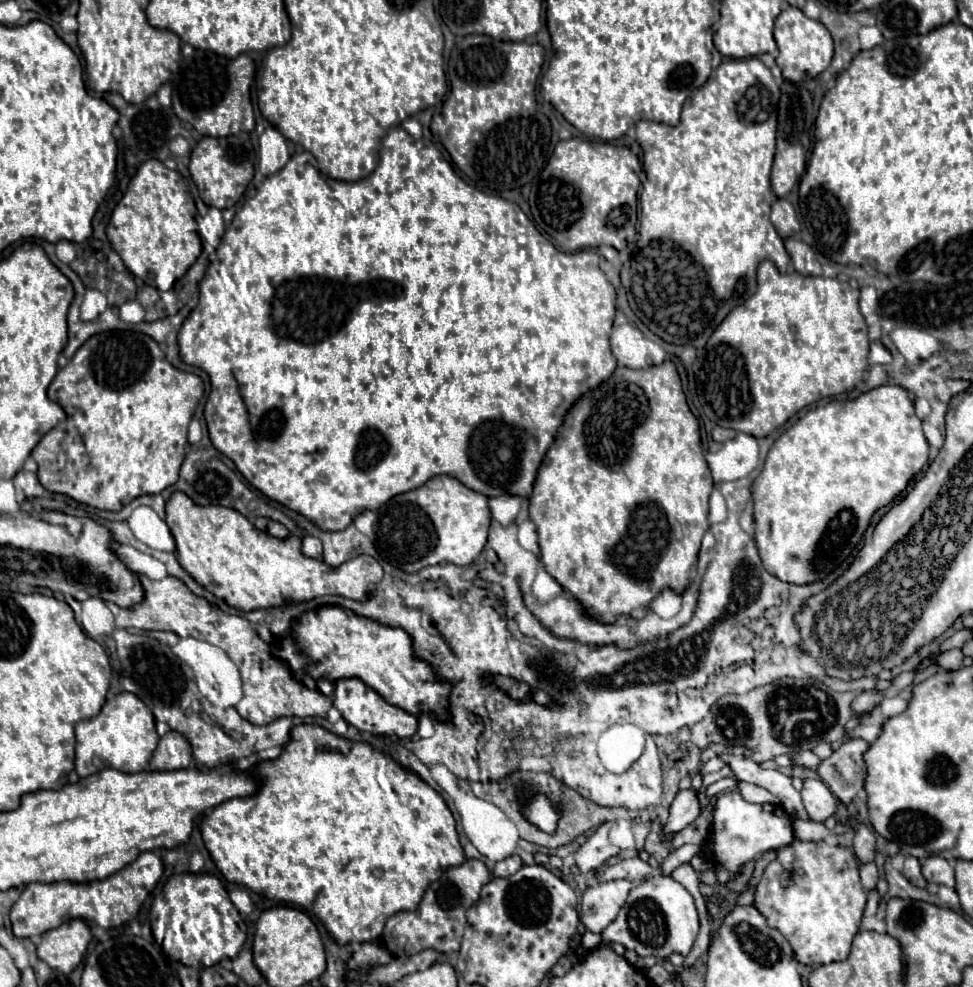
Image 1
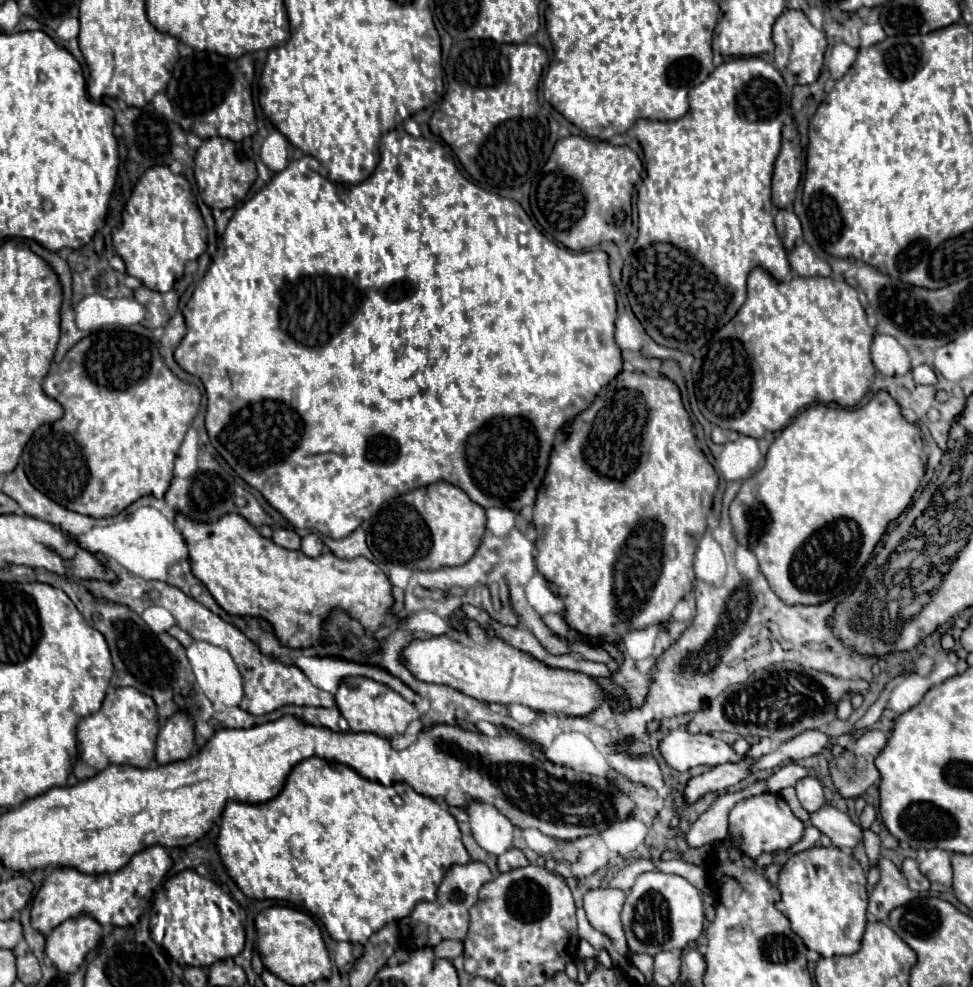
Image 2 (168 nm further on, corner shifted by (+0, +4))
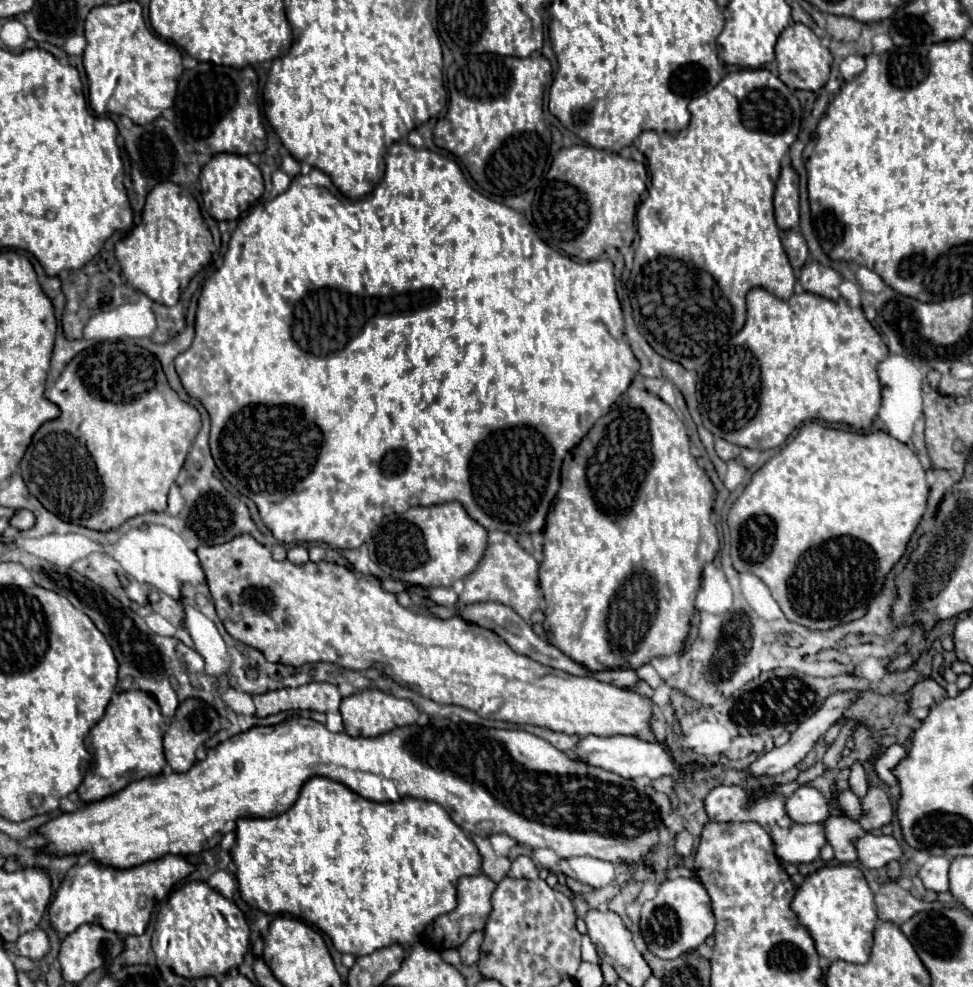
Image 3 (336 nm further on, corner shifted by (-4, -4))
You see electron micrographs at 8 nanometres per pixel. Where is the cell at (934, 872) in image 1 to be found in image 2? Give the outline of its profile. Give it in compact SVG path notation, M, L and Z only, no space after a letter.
M928 850L926 856L920 860L920 872L928 876L930 882L940 882L950 886L952 884L952 866L950 866L950 854L944 850Z

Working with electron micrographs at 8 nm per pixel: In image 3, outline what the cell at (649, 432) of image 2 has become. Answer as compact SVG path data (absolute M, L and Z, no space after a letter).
M630 386L610 408L606 416L596 420L590 432L582 438L578 446L574 446L564 462L560 476L560 490L554 498L554 504L546 516L546 526L540 530L543 550L539 566L540 588L546 600L546 636L548 640L560 648L566 656L584 664L588 670L606 670L606 668L638 668L646 664L654 656L670 656L682 650L682 642L690 630L690 616L694 612L696 592L700 588L700 572L704 564L712 562L718 552L718 530L712 522L712 504L716 498L716 488L706 476L706 472L696 464L696 458L690 454L690 438L686 436L684 422L676 416L672 406L664 404L656 394Z

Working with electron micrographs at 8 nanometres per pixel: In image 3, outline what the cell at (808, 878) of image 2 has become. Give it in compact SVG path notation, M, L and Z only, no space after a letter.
M852 864L824 866L808 874L792 900L792 910L812 936L818 954L828 960L846 960L852 964L868 962L876 920L874 906L874 894L868 888L862 870Z

